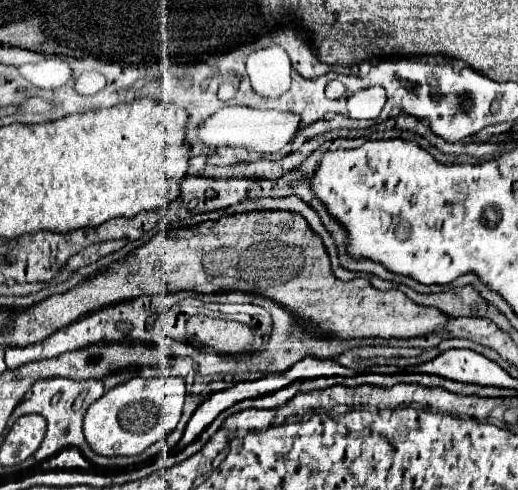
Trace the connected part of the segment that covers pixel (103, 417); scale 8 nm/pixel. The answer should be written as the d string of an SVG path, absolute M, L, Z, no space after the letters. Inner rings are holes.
M135 376L129 382L111 388L103 398L89 406L83 418L85 440L101 456L137 456L175 430L183 412L183 402L185 382L181 378Z

